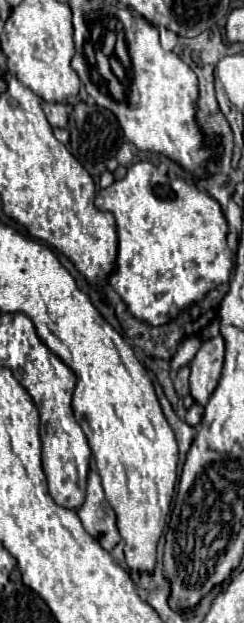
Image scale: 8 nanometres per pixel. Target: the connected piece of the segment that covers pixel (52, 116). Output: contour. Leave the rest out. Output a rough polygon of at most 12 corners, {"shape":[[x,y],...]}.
{"shape":[[42,101],[52,127],[66,129],[66,105]]}

